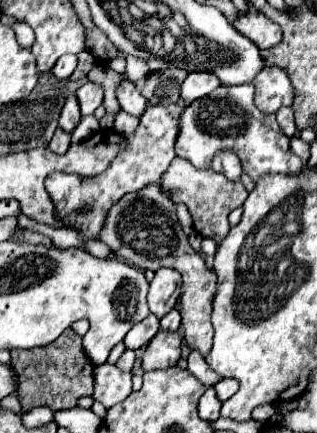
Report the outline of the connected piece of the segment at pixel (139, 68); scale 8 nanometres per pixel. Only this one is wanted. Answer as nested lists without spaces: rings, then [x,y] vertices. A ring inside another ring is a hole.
[[[125,55],[125,63],[127,63],[127,77],[135,83],[139,79],[143,79],[149,73],[147,63],[143,63],[143,59],[135,59],[135,55]]]

